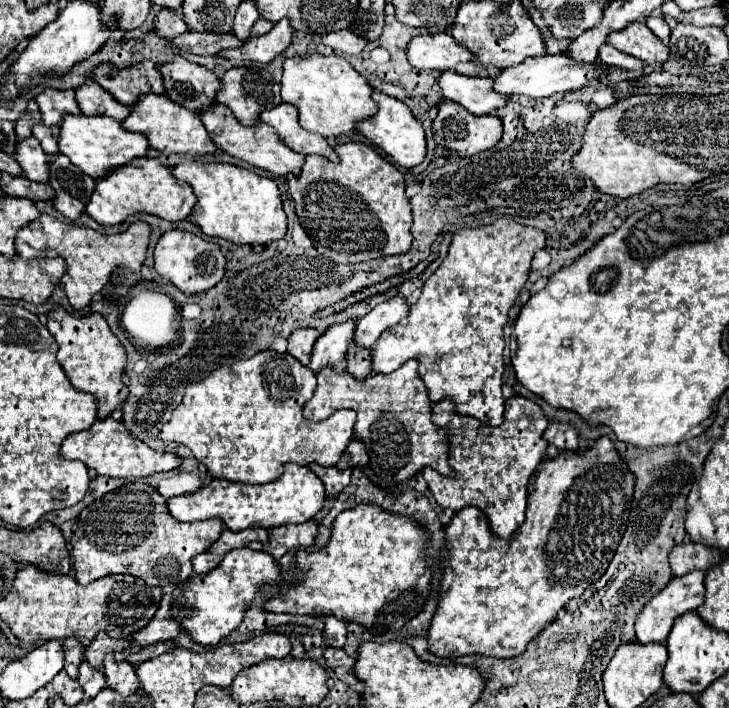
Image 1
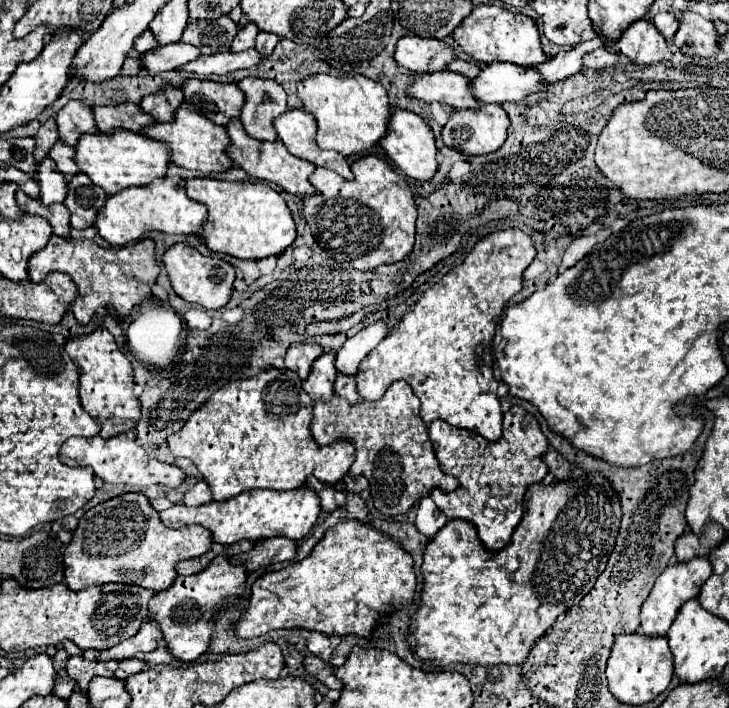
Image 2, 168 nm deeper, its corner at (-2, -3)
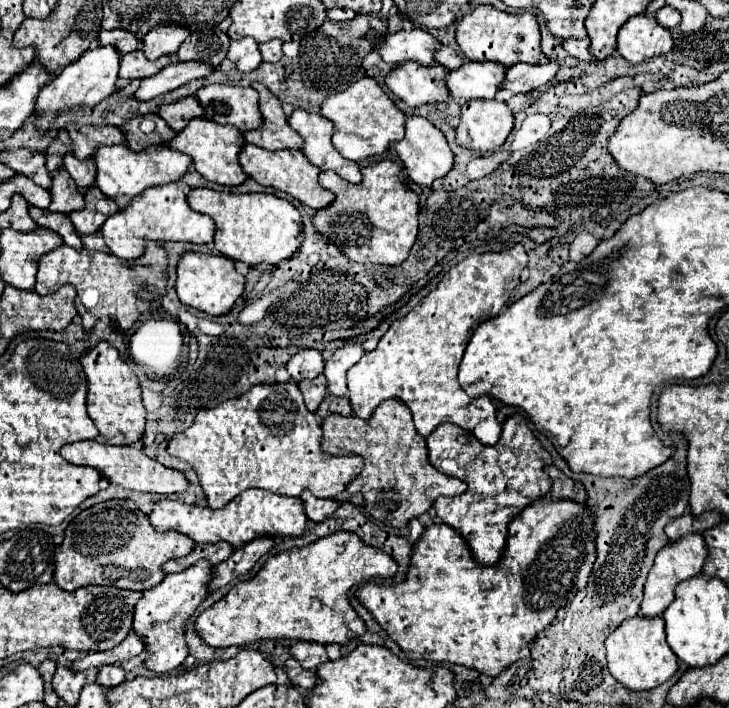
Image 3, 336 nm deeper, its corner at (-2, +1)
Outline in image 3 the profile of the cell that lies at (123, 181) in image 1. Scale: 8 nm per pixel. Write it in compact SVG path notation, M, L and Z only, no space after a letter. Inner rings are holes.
M171 182L165 186L149 188L137 198L133 198L129 206L105 220L101 232L111 254L123 260L133 260L143 254L143 248L149 240L183 240L195 244L209 244L213 242L213 228L213 218L191 210L183 188L177 182Z

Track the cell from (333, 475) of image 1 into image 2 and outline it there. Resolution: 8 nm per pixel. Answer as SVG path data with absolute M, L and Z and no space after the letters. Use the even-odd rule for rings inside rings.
M309 478L307 486L311 490L315 490L317 496L321 498L321 510L323 512L333 512L335 508L345 506L345 492L339 492L331 486L321 486L321 482L317 482L317 478Z

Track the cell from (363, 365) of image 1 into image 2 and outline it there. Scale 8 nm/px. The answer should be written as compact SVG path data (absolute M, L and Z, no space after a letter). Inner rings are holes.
M337 374L333 392L335 392L337 396L345 398L349 404L357 404L357 402L359 402L359 398L357 398L357 384L355 384L355 378L341 378L341 374Z

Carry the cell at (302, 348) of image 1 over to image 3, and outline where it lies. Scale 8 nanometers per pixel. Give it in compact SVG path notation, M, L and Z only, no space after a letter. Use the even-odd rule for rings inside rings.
M303 348L299 350L289 362L287 362L287 372L295 382L315 378L323 372L323 356L319 350L313 348Z

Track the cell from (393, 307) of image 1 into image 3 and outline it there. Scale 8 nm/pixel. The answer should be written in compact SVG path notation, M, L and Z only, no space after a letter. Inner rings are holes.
M349 340L345 346L337 348L333 356L325 362L325 378L329 394L333 396L347 396L347 370L359 362L359 358L365 354L363 346L359 342Z

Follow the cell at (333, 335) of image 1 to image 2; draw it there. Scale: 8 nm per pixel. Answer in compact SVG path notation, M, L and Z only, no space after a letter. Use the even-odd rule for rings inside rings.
M323 354L313 364L309 378L303 382L303 390L313 400L329 402L333 398L333 382L337 378L337 370L335 370L333 362L335 362L335 354Z

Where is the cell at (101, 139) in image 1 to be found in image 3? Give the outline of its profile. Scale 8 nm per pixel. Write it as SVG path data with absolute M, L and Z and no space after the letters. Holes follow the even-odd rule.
M115 144L115 146L99 146L93 154L93 162L97 166L95 184L99 186L99 190L107 198L115 200L119 208L125 208L131 202L131 198L141 194L145 188L177 182L187 172L191 158L187 154L171 150L169 146L149 146L149 150L133 152L125 144Z

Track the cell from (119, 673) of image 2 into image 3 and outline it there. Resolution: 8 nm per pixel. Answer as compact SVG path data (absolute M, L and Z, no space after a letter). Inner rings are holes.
M109 664L109 666L103 666L99 668L99 676L97 676L97 682L101 686L117 686L125 680L125 670L119 666L119 664Z

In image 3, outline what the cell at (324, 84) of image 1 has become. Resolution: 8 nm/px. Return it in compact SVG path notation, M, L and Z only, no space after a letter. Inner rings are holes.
M363 76L343 92L329 94L321 104L321 114L333 122L333 146L343 158L353 162L383 154L391 142L401 140L405 134L407 116L393 104L377 80L369 76Z

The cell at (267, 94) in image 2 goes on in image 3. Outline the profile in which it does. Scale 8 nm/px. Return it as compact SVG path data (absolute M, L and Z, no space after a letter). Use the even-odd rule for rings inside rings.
M253 84L253 88L259 92L259 112L263 116L263 124L257 130L245 132L245 142L267 150L301 148L303 140L287 124L287 116L281 108L279 98L273 92L269 92L269 88L265 88L263 84Z

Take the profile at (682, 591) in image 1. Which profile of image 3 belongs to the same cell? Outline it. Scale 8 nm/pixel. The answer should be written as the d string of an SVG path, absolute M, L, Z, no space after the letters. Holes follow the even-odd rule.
M687 534L685 538L681 538L677 542L669 542L661 550L661 554L657 554L655 564L653 564L649 576L647 576L645 596L643 596L643 602L641 602L641 616L645 616L645 618L663 616L667 606L675 600L677 584L701 574L701 570L705 566L705 558L707 558L707 546L705 546L701 534Z

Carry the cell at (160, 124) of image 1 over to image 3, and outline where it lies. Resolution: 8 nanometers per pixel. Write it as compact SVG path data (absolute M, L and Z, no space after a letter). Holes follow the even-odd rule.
M193 118L181 132L175 134L173 140L167 142L167 146L189 154L193 158L195 170L203 178L223 184L223 186L237 186L247 178L247 174L243 172L243 168L239 164L239 150L243 146L243 142L245 140L243 140L241 132L235 130L235 126L221 126L207 118Z

